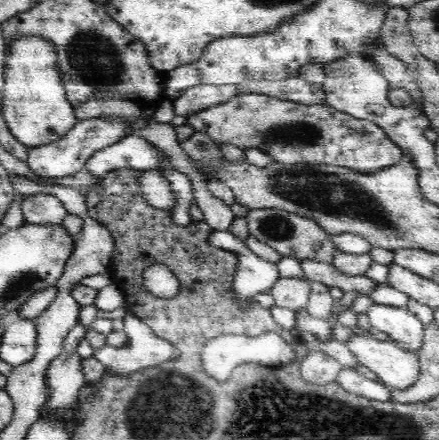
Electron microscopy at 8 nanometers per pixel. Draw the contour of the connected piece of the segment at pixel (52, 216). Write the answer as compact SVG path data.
M37 193L26 197L21 202L21 210L23 210L25 224L32 225L47 225L47 223L62 225L62 217L65 213L59 199L49 193Z

